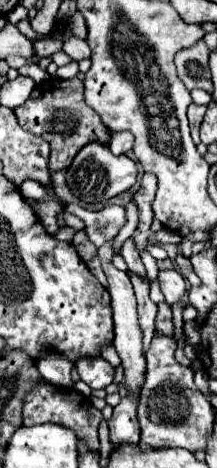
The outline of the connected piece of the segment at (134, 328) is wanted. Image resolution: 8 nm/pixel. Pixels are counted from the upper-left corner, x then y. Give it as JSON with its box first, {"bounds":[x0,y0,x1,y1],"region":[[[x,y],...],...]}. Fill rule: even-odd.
{"bounds":[98,238,146,396],"region":[[[114,238],[108,240],[106,244],[102,244],[98,248],[98,258],[102,262],[102,270],[108,276],[108,292],[112,296],[112,310],[114,310],[114,348],[118,352],[118,356],[122,358],[122,368],[124,368],[124,386],[126,386],[126,394],[128,396],[138,396],[138,392],[142,390],[144,384],[144,376],[146,376],[146,356],[144,356],[144,348],[142,348],[142,330],[138,324],[138,312],[136,312],[136,298],[134,298],[134,290],[130,284],[130,276],[126,272],[120,272],[114,264]]]}

